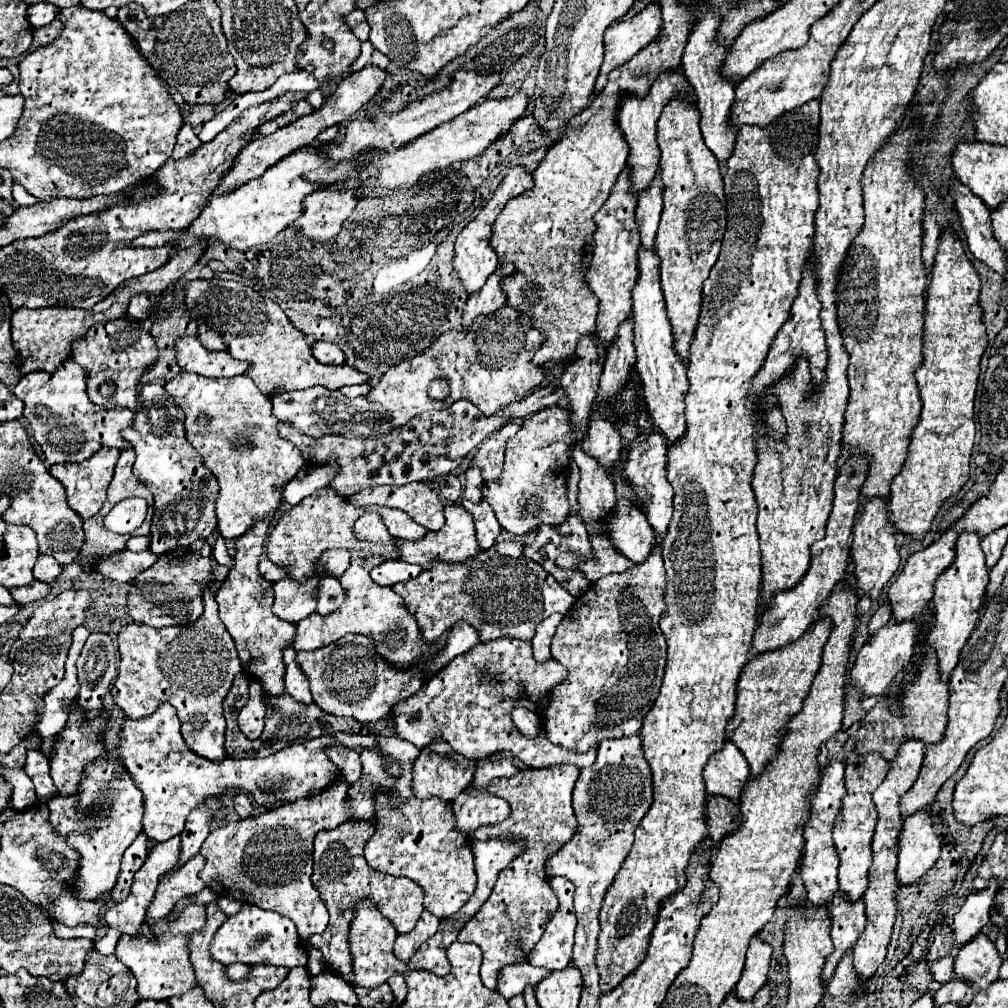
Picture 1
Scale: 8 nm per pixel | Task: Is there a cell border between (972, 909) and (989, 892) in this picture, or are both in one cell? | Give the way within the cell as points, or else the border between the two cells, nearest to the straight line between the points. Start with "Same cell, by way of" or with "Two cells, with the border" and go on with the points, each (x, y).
Same cell, by way of (980, 901)

